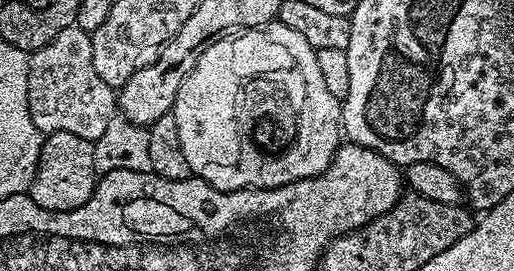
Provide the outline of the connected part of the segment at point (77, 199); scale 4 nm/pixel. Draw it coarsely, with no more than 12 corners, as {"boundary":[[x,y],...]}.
{"boundary":[[71,131],[41,142],[27,196],[62,213],[91,199],[94,142]]}

